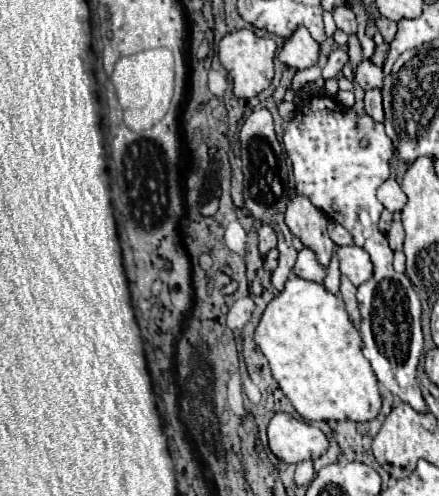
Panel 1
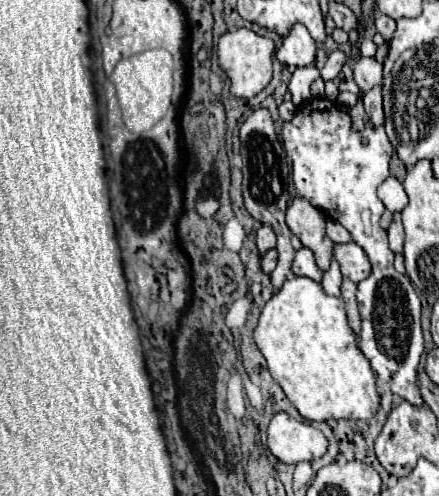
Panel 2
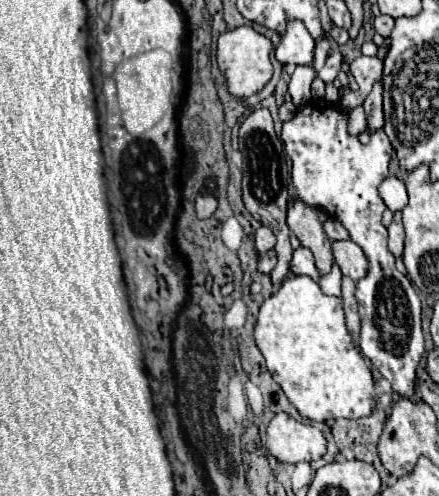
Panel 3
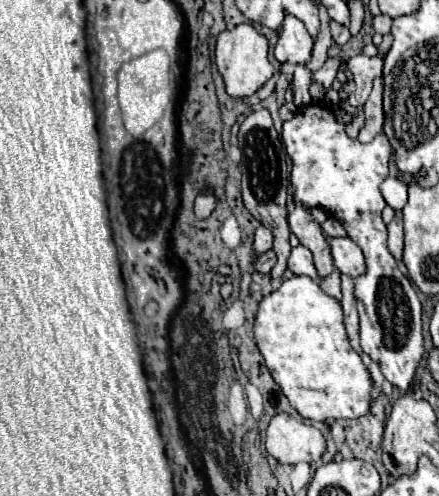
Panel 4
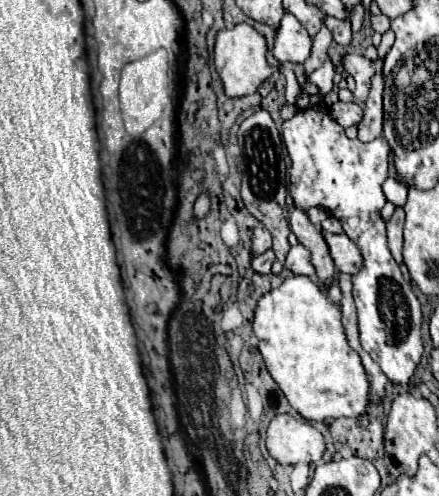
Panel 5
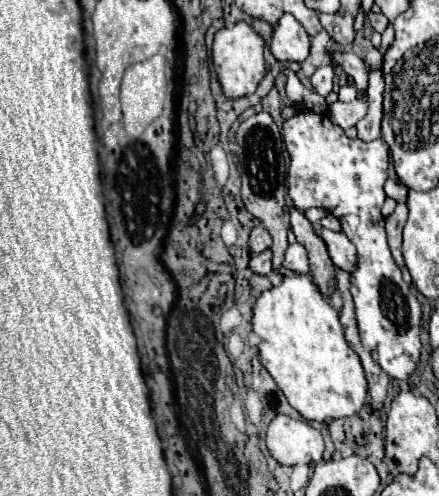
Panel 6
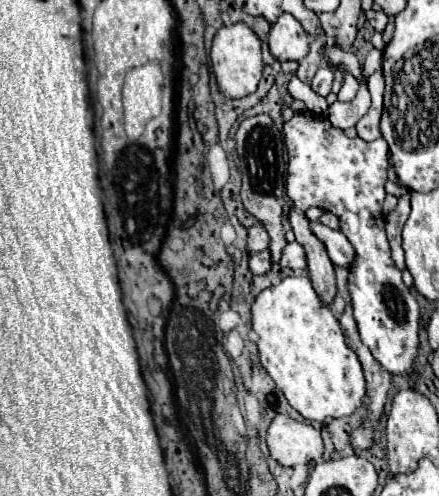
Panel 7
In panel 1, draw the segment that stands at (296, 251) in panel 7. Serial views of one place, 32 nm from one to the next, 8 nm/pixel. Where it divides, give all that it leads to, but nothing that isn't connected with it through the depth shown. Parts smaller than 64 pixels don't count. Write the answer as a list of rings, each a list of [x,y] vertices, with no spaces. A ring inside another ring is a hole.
[[[304,248],[302,252],[298,252],[294,274],[300,276],[300,278],[304,278],[304,280],[324,282],[324,278],[326,278],[326,266],[322,266],[316,260],[316,254],[310,248]]]

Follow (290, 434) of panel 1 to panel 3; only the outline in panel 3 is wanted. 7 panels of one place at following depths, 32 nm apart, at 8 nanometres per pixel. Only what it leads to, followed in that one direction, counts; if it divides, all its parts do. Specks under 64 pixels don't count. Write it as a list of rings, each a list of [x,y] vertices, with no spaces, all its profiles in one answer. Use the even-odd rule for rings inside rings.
[[[280,412],[276,414],[266,430],[268,452],[284,464],[312,462],[326,454],[326,438],[312,424],[294,420],[292,416]]]

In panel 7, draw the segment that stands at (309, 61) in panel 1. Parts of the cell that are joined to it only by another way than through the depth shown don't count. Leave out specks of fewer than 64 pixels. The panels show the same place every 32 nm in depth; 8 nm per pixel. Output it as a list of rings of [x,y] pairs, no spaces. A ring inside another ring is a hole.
[[[282,14],[276,20],[276,24],[272,24],[272,28],[270,28],[268,46],[276,60],[300,62],[308,54],[310,40],[308,40],[308,34],[304,32],[302,24],[292,14]]]

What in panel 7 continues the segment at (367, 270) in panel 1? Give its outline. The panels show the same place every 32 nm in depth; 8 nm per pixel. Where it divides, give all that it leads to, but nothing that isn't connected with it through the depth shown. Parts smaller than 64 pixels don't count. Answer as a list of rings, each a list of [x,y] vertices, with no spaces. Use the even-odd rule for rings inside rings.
[[[310,222],[310,226],[312,226],[312,232],[324,242],[330,260],[336,266],[352,268],[354,258],[356,258],[356,250],[352,248],[350,240],[340,230],[332,230],[332,228],[328,228],[328,226],[320,224],[320,222]]]

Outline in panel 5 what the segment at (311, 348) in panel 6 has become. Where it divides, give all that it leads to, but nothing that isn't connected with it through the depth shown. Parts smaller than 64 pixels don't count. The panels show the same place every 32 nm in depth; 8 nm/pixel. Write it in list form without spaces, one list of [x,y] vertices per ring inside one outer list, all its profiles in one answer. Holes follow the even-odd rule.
[[[290,276],[280,284],[280,288],[270,290],[258,300],[254,314],[254,336],[258,338],[258,350],[270,376],[284,392],[290,406],[302,414],[302,418],[322,422],[342,416],[356,418],[366,412],[370,404],[370,382],[360,356],[346,340],[340,306],[334,304],[328,294],[308,276]]]

